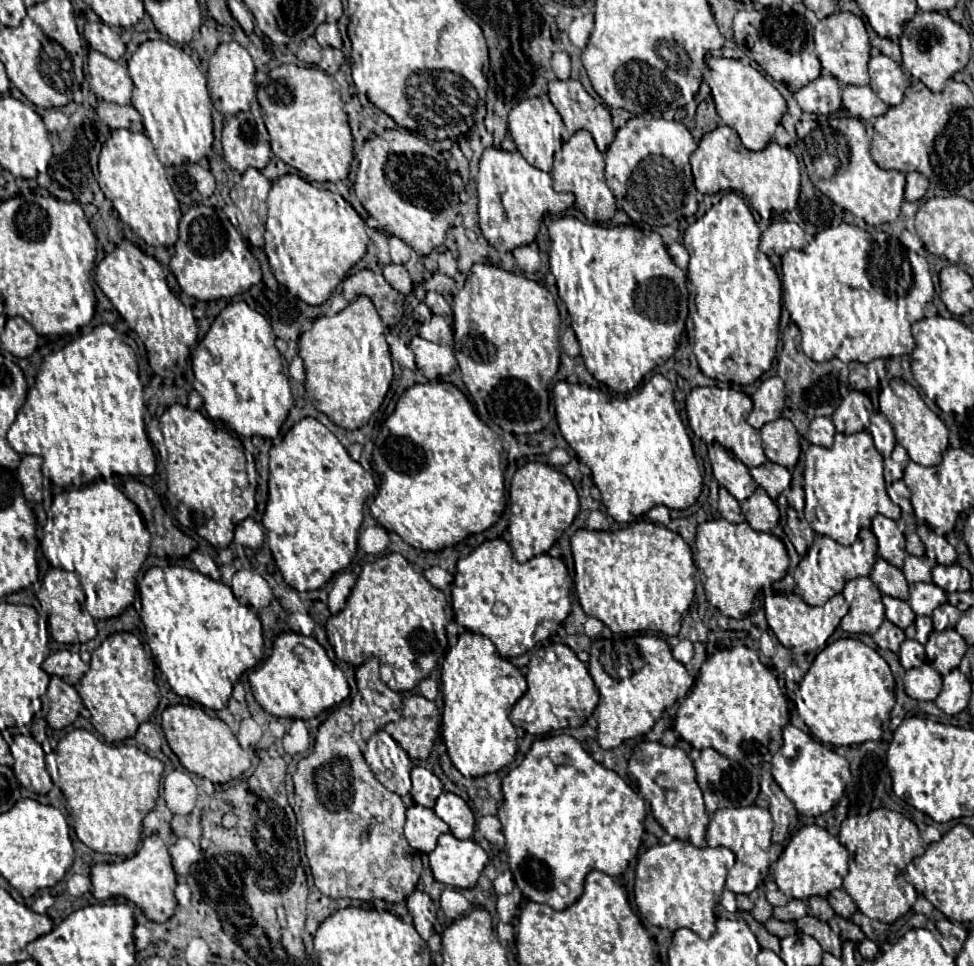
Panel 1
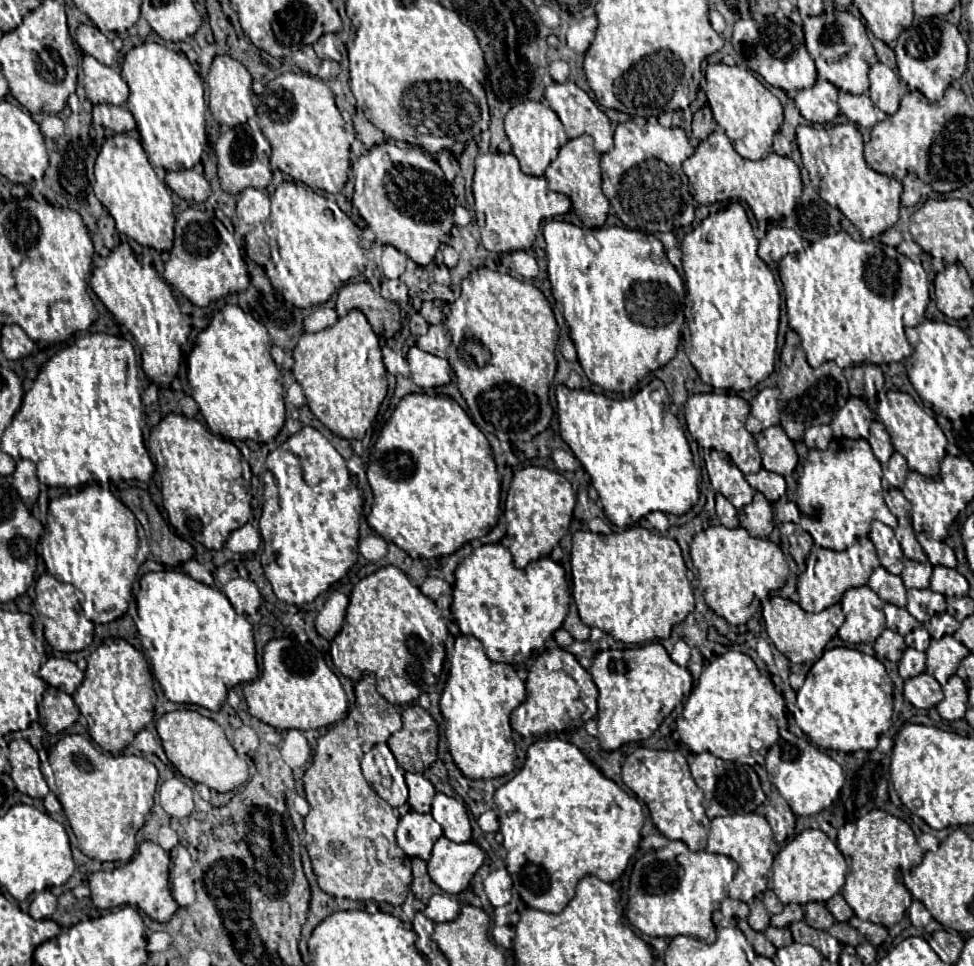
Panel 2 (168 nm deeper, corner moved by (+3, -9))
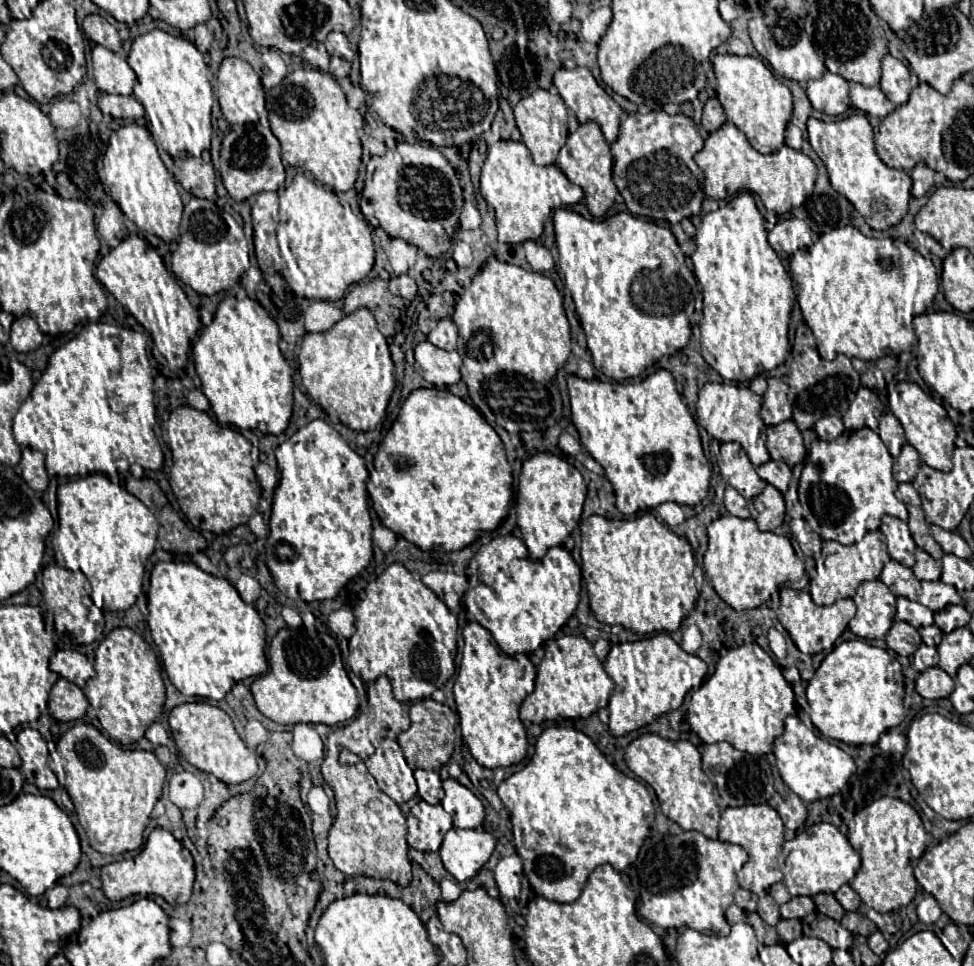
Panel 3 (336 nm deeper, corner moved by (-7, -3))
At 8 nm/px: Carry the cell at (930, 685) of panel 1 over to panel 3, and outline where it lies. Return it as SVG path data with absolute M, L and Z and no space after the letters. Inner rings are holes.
M938 666L924 670L916 680L916 692L922 698L948 698L952 694L954 680Z

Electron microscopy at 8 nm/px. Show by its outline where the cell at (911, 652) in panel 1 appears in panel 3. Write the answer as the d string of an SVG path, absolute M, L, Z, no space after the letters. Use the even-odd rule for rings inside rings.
M922 644L922 646L914 652L914 656L912 656L912 668L914 668L916 672L924 672L926 668L936 666L936 664L938 664L938 652L936 652L936 648L932 648L932 646Z

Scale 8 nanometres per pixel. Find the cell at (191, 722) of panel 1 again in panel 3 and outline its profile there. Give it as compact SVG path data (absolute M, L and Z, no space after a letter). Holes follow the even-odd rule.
M206 702L180 704L170 712L170 730L176 742L176 748L184 760L196 766L202 772L214 774L218 780L226 784L240 784L250 780L258 772L258 762L252 750L240 740L232 718L220 710L218 706L210 706Z

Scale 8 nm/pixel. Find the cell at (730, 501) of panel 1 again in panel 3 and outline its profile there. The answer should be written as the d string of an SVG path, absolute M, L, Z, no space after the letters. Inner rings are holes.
M726 486L724 492L724 505L726 510L728 510L732 516L738 516L738 518L750 518L746 500L744 500L744 498L740 496L740 492L736 492L732 486Z

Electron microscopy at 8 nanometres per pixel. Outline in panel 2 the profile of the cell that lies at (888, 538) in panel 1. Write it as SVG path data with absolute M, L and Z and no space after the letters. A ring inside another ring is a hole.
M878 520L872 522L870 530L870 540L876 546L880 564L890 572L890 574L900 574L904 568L904 554L900 548L900 542L894 536L894 530Z

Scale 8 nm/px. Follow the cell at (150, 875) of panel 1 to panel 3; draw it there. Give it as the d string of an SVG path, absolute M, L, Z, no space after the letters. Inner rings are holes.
M154 828L144 844L144 848L128 860L114 862L102 868L102 890L108 900L124 900L128 896L162 896L168 904L186 904L192 894L194 884L194 858L188 848L184 848L172 832L164 828Z

